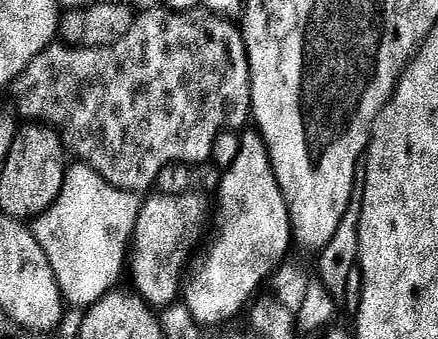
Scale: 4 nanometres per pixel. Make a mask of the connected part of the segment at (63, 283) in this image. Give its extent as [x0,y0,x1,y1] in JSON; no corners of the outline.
[37,163,139,307]

